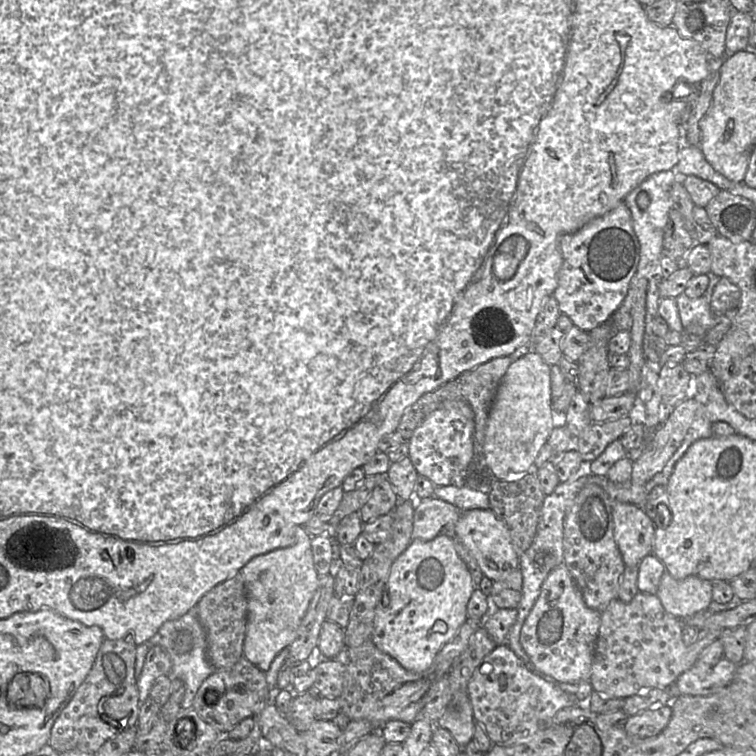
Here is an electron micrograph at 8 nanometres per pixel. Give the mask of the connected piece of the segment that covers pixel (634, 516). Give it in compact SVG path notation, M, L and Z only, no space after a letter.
M611 501L613 534L626 567L636 567L653 553L655 526L640 508Z

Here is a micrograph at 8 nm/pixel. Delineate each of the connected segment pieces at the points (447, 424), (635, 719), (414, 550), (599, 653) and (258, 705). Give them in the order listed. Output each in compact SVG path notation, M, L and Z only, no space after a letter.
M462 401L445 402L431 412L408 441L408 456L417 473L435 486L464 485L460 482L474 461L474 426L474 412Z
M660 705L630 716L624 726L633 737L649 738L660 734L668 725L673 714L672 705Z
M439 535L429 541L412 540L390 568L382 600L375 610L373 643L408 671L422 672L428 669L439 651L466 622L467 605L474 589L471 573L450 537Z
M638 592L628 603L612 600L602 611L590 683L603 695L626 699L651 688L671 688L696 662L700 653L722 631L699 631L697 641L686 646L683 620L670 614L656 595Z
M242 657L236 664L215 670L198 689L192 707L199 716L222 735L248 717L257 717L271 702L274 691L266 682L265 672Z

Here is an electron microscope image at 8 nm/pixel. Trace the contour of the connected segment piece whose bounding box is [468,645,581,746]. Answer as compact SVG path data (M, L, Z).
M507 645L496 646L483 659L468 683L468 695L475 721L484 725L493 745L503 746L518 745L528 741L539 730L551 726L552 724L547 722L551 721L561 709L581 704L575 694L564 691L559 684L547 681L530 670Z

